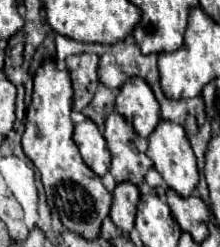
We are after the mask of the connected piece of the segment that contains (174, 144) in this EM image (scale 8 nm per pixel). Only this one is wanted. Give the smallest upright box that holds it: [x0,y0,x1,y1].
[146,121,198,197]

